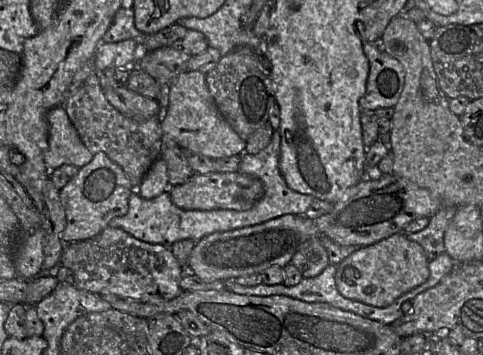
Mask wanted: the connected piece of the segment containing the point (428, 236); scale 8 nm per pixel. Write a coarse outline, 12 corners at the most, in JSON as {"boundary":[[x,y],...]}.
{"boundary":[[442,206],[426,228],[405,233],[429,261],[445,252],[444,234],[457,210]]}

